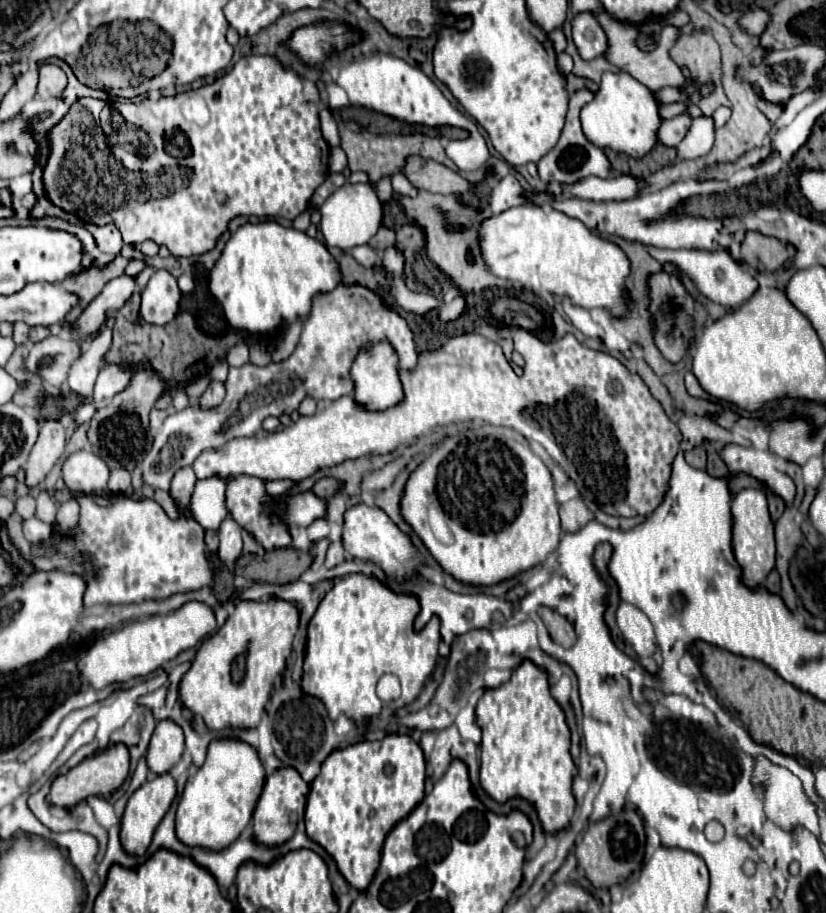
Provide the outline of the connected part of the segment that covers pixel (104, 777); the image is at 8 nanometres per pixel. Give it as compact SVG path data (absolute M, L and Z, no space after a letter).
M115 743L109 745L103 751L97 751L91 757L85 757L79 765L75 765L73 769L69 769L69 773L59 775L53 785L51 785L51 803L53 805L61 805L61 807L73 807L79 801L87 799L89 795L107 795L111 791L115 791L127 777L129 773L129 751L123 743Z

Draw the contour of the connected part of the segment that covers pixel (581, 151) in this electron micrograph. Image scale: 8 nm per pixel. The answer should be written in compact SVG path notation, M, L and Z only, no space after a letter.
M581 89L569 97L569 111L567 111L567 119L565 119L565 129L563 129L557 145L545 157L541 157L541 161L537 163L539 175L545 183L557 181L563 185L571 185L571 183L575 183L583 177L589 177L589 175L595 175L595 177L607 177L609 175L609 161L607 161L605 153L587 141L587 137L583 135L581 125L579 125L579 111L591 99L593 99L593 93L587 89Z

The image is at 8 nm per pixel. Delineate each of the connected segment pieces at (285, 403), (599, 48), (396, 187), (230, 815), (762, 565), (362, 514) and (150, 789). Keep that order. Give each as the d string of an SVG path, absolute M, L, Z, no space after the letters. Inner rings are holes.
M341 283L337 289L317 295L313 299L311 313L303 323L299 345L287 359L265 367L255 367L253 363L231 367L225 381L227 395L221 405L203 409L195 401L165 419L159 435L155 437L153 449L143 457L143 481L155 489L169 489L173 473L185 465L193 465L205 449L221 449L221 445L233 437L257 435L263 419L279 417L283 413L289 415L305 397L335 401L337 397L351 395L353 385L349 385L349 365L353 365L353 353L357 353L361 345L369 345L369 341L389 341L399 357L401 369L413 369L417 365L415 341L407 321L397 311L389 309L375 291L363 285ZM295 377L301 379L301 385L293 385Z
M579 13L571 19L571 35L573 35L573 43L579 55L585 61L591 61L603 55L607 47L605 31L601 29L601 25L595 21L591 13Z
M403 173L391 175L391 183L393 183L393 191L397 191L401 195L415 195L417 193L417 189L407 181L407 177Z
M215 739L205 763L189 777L177 807L177 837L191 847L225 849L253 819L255 805L265 785L265 767L259 753L239 739Z
M743 489L735 495L733 503L733 549L739 565L743 567L743 579L749 587L761 585L767 573L775 565L775 535L767 509L767 497L763 491Z
M357 503L357 505L349 507L345 511L341 537L343 537L343 547L349 557L379 563L387 575L405 579L405 577L413 575L417 569L419 561L415 557L415 549L413 549L409 537L405 533L401 533L399 527L379 507L371 507L367 503Z
M163 773L163 775L157 775L149 781L145 781L127 801L127 807L125 807L125 813L121 817L121 843L123 843L123 849L131 855L143 855L151 843L151 837L153 837L153 831L155 827L159 825L159 821L163 819L163 815L167 813L171 801L175 799L175 779L169 775L169 773Z

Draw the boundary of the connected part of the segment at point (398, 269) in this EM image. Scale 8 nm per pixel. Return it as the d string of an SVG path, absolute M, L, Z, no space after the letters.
M389 247L385 249L385 255L383 255L383 267L385 269L391 269L393 275L401 275L403 273L403 255L399 251L395 251L395 247Z

